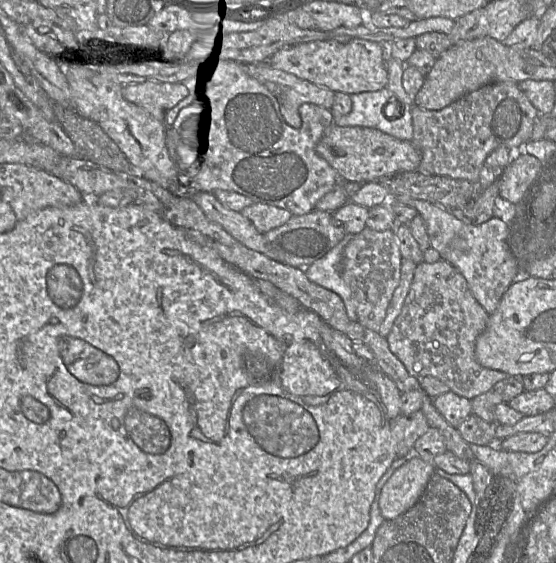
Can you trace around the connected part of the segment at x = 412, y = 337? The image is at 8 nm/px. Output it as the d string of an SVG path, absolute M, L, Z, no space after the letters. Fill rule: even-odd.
M442 259L435 263L422 261L417 264L402 311L386 339L409 375L435 377L455 394L472 400L509 377L481 366L475 358L476 339L485 330L488 318L457 268Z

